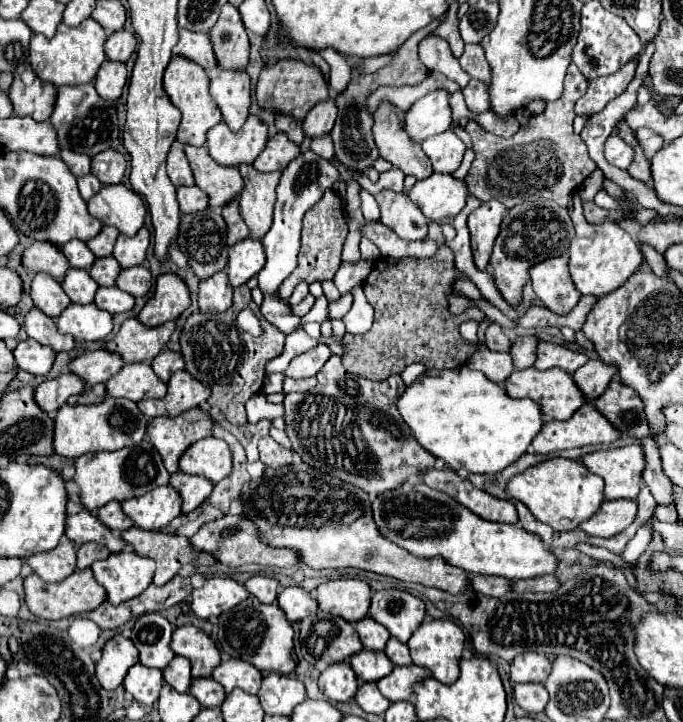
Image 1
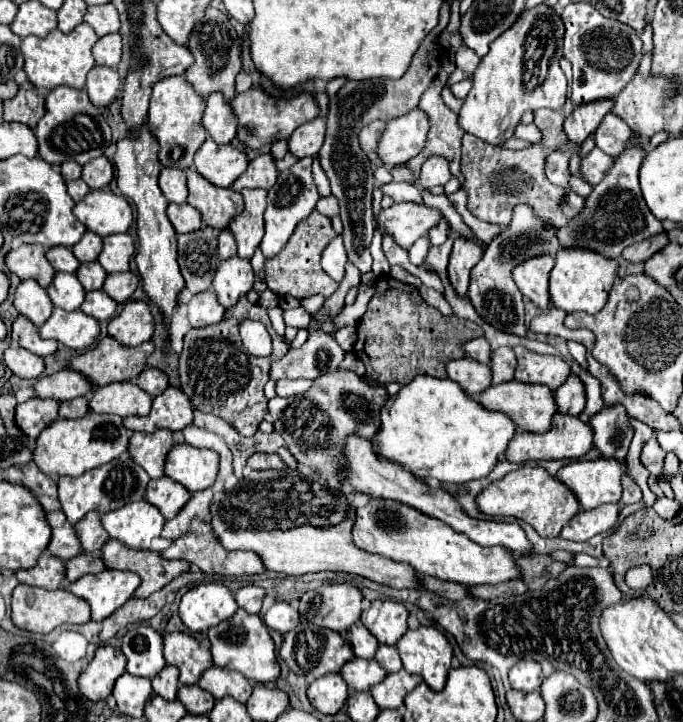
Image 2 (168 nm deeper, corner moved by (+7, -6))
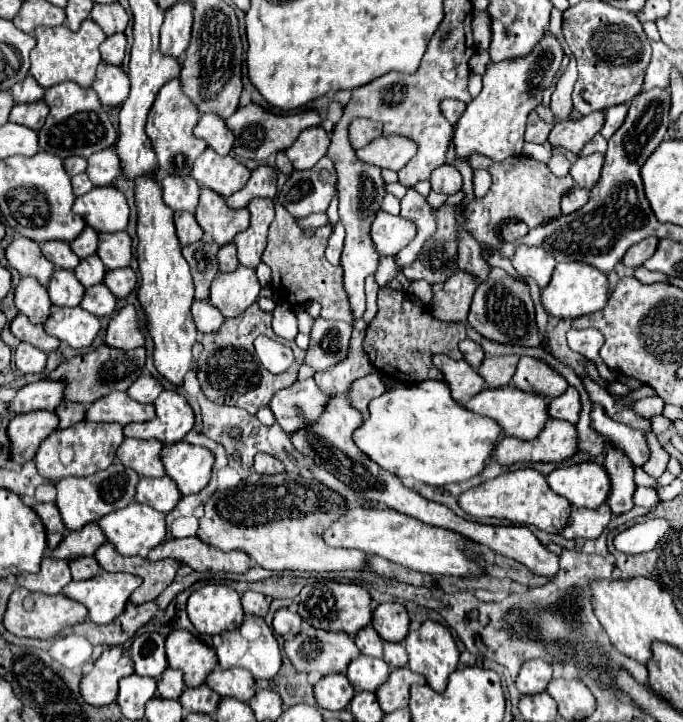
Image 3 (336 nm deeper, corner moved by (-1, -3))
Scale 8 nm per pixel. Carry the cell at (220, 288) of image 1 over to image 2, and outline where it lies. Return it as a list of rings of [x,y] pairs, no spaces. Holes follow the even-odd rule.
[[[214,291],[198,293],[188,303],[188,319],[192,327],[208,327],[212,323],[220,323],[226,309],[214,299]]]

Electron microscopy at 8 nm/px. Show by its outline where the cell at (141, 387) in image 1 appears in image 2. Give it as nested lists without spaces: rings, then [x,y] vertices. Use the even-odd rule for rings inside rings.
[[[126,381],[126,383],[108,383],[106,387],[98,387],[98,391],[92,393],[90,399],[90,411],[92,413],[114,413],[120,417],[128,417],[128,415],[148,415],[152,409],[152,395],[146,395],[146,391],[142,391],[134,381]]]

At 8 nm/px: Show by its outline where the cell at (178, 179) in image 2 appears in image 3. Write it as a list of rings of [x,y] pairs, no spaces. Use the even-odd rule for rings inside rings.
[[[164,176],[160,180],[162,186],[162,200],[168,208],[174,212],[190,212],[194,214],[198,198],[200,198],[200,186],[192,176],[178,178],[178,176]]]

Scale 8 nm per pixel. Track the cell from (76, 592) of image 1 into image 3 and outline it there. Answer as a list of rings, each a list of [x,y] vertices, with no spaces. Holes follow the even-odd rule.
[[[16,588],[8,598],[8,606],[6,606],[2,622],[4,622],[4,628],[8,632],[12,632],[14,636],[48,640],[48,638],[54,638],[64,628],[84,622],[86,616],[88,616],[86,608],[82,604],[76,604],[74,600],[70,600],[64,594],[48,596],[48,594],[42,594],[42,592],[30,592],[26,588]]]

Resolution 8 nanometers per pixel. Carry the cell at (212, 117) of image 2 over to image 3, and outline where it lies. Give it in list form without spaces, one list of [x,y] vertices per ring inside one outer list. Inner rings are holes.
[[[204,114],[194,128],[194,136],[204,140],[208,148],[214,148],[214,152],[218,152],[220,156],[230,154],[234,144],[232,132],[226,128],[226,122],[216,114]]]

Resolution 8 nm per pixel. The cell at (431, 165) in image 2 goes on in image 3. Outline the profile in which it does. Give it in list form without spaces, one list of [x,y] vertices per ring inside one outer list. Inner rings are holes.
[[[444,164],[432,172],[430,184],[432,184],[434,192],[450,196],[450,194],[456,194],[458,190],[462,190],[462,176],[454,166]]]

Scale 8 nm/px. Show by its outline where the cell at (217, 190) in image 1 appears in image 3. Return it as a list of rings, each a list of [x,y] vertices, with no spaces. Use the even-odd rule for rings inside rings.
[[[202,188],[194,216],[200,228],[210,234],[218,246],[224,246],[230,244],[238,232],[244,232],[248,228],[250,212],[246,208],[230,210],[222,196],[208,188]]]

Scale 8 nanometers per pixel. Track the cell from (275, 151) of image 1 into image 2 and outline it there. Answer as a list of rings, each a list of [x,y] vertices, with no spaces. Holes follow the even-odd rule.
[[[270,153],[258,155],[256,159],[250,161],[248,169],[234,181],[232,189],[234,191],[242,191],[242,189],[254,189],[254,187],[262,187],[262,189],[270,189],[278,179],[278,167],[276,167],[276,159]]]

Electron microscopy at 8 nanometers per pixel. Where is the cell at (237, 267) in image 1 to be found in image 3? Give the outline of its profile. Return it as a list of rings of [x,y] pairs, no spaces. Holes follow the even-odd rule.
[[[238,266],[230,274],[218,274],[210,286],[208,302],[222,312],[224,318],[236,318],[258,300],[260,284],[256,272]]]

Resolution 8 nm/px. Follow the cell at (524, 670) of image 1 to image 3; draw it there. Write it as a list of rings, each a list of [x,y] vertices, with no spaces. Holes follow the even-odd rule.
[[[536,658],[536,660],[528,660],[522,664],[518,678],[516,678],[516,688],[524,696],[538,694],[546,690],[550,680],[552,680],[552,666],[546,660]]]

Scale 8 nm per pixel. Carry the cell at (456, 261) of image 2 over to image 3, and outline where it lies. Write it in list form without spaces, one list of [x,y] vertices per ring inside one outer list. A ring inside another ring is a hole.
[[[454,272],[454,276],[446,280],[444,288],[434,292],[434,298],[430,302],[430,314],[446,324],[466,322],[474,290],[474,276],[466,276],[466,272]]]

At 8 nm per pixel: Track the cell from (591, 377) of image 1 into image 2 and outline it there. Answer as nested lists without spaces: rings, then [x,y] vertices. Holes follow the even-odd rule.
[[[570,375],[570,379],[566,379],[566,383],[558,387],[558,391],[554,391],[554,397],[560,413],[580,415],[586,407],[586,391],[578,375]]]

